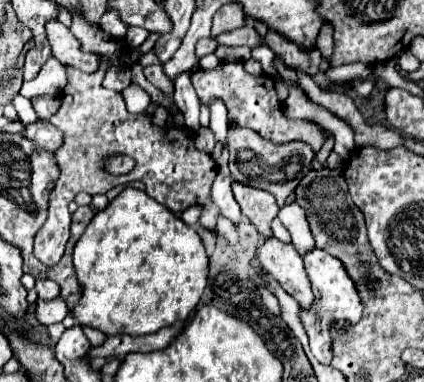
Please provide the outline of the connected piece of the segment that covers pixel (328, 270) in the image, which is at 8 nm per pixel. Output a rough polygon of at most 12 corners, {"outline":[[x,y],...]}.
{"outline":[[305,255],[313,311],[301,311],[313,355],[333,359],[331,327],[359,323],[363,303],[345,267]]}

